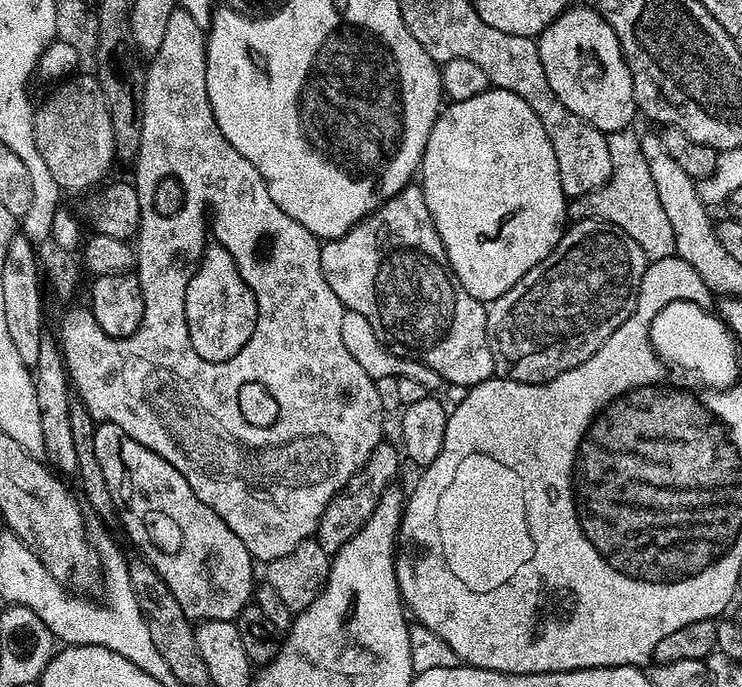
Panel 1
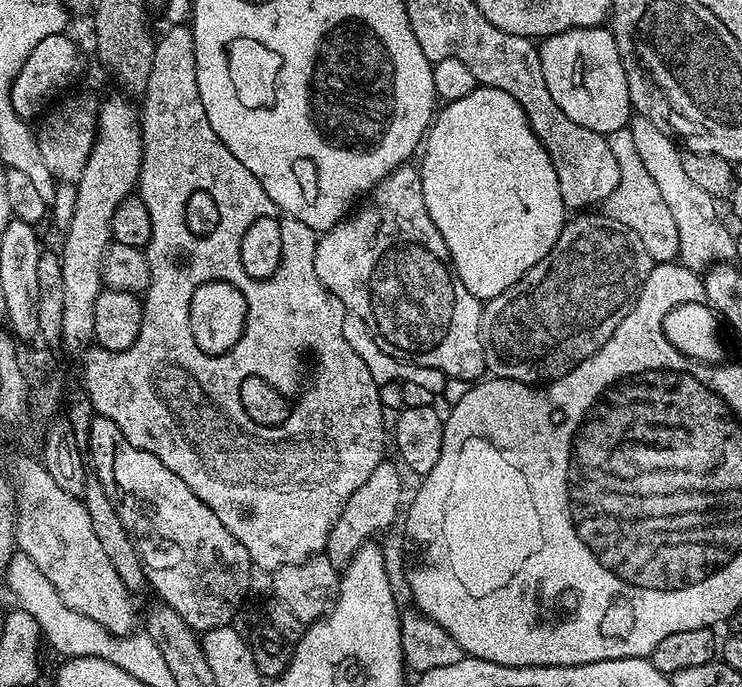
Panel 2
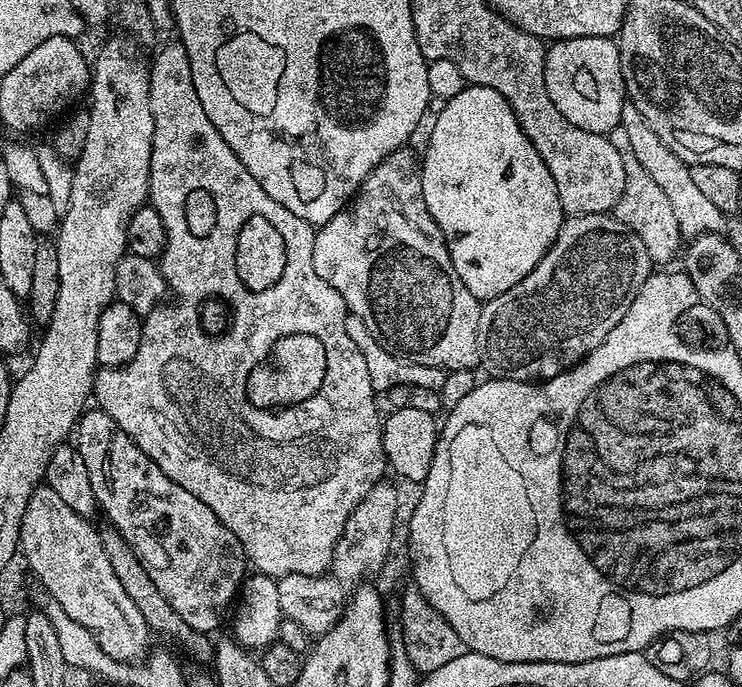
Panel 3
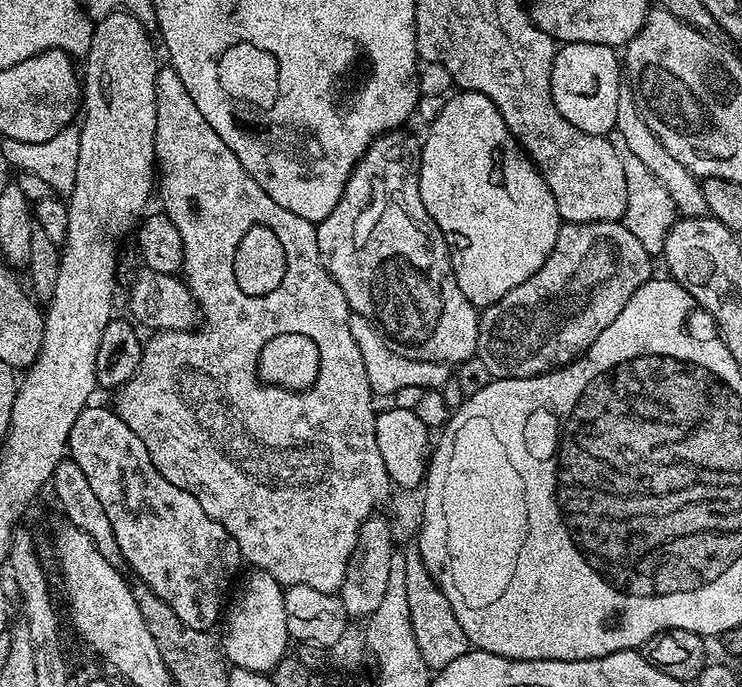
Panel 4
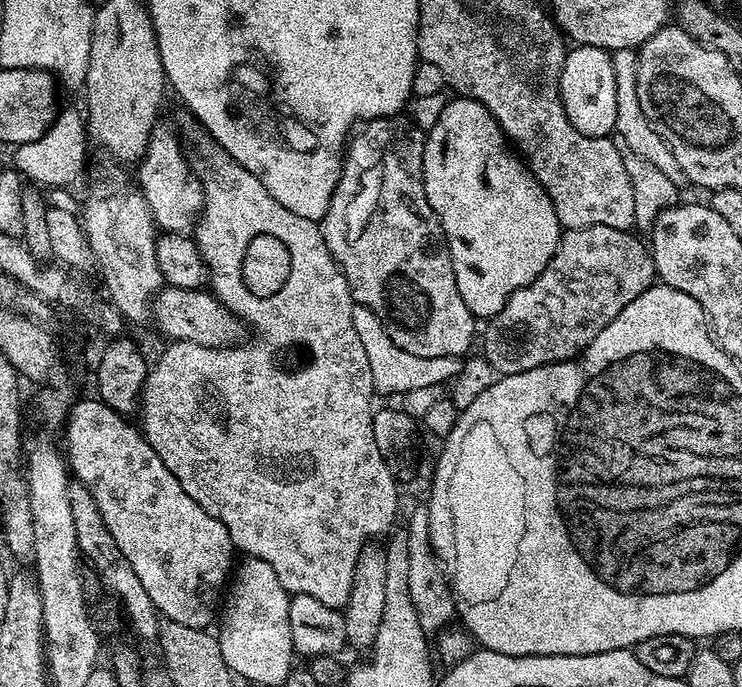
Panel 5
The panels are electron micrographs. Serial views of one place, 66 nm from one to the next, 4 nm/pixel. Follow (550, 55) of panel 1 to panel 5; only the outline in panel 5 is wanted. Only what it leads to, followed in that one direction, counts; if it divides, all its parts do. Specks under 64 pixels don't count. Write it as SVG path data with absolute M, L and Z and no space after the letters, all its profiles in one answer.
M577 44L567 49L560 79L560 97L566 118L570 118L574 130L584 136L611 137L618 118L617 91L612 53L607 48Z

